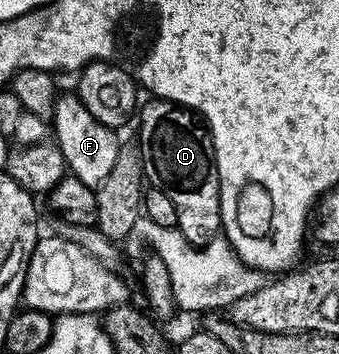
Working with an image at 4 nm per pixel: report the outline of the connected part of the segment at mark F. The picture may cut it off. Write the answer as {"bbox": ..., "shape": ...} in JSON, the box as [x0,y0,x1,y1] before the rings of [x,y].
{"bbox":[53,93,121,188],"shape":[[[60,93],[56,97],[53,141],[61,148],[61,152],[65,156],[70,177],[81,180],[81,184],[86,186],[98,188],[105,180],[105,176],[109,176],[113,164],[117,164],[121,143],[115,137],[117,137],[116,131],[101,124],[93,116],[93,112],[89,112],[89,108],[85,108],[85,104],[81,104],[78,93]]]}

